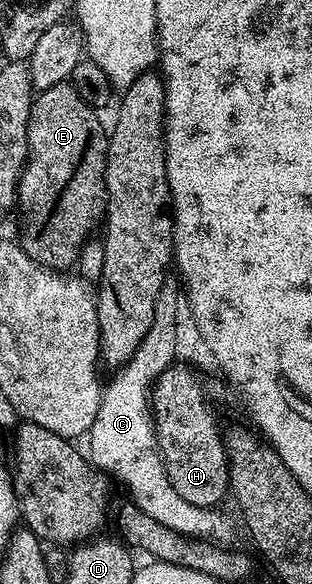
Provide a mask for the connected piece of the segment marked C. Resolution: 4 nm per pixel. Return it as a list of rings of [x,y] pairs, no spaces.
[[[169,276],[163,281],[157,296],[155,319],[145,332],[145,340],[137,344],[137,352],[124,365],[114,371],[111,383],[106,383],[97,420],[93,420],[86,435],[86,453],[97,470],[103,471],[128,490],[130,501],[138,505],[143,513],[157,520],[157,523],[171,528],[173,532],[185,534],[191,539],[225,540],[231,534],[231,526],[215,508],[189,504],[183,499],[169,480],[159,451],[155,435],[155,415],[151,413],[151,388],[155,379],[167,366],[176,361],[175,349],[179,346],[179,302],[181,306],[181,282],[178,277]]]

